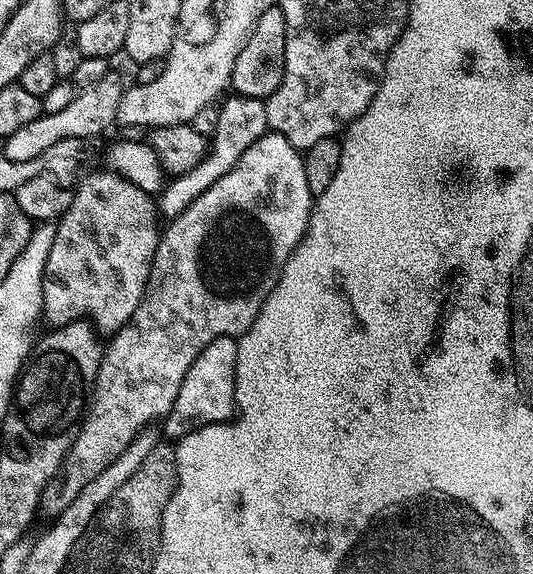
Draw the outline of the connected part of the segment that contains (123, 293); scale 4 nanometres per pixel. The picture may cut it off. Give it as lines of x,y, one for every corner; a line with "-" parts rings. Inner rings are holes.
110,170
91,172
74,189
69,210
54,225
47,261
43,271
43,314
51,326
72,324
77,320
90,322
100,333
114,334
123,329
143,301
155,251
161,239
161,213
152,193
141,190
133,182

